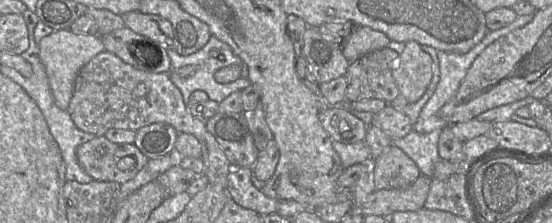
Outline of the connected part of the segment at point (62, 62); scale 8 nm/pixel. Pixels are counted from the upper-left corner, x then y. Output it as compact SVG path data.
M70 29L54 30L39 42L39 57L45 67L56 105L68 110L78 73L93 57L105 51L101 36L75 33Z

